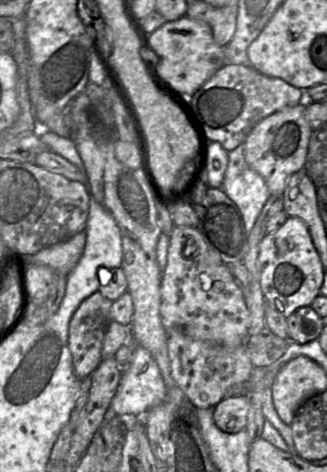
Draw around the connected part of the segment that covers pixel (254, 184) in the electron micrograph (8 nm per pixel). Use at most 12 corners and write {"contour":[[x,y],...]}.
{"contour":[[244,143],[228,153],[221,189],[249,236],[270,193],[246,163]]}

